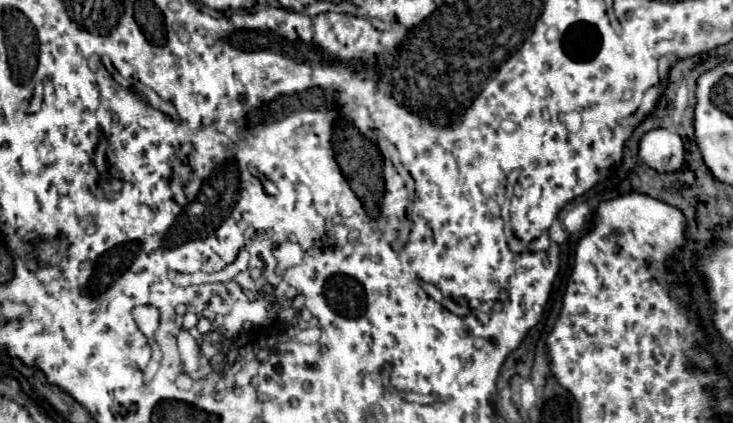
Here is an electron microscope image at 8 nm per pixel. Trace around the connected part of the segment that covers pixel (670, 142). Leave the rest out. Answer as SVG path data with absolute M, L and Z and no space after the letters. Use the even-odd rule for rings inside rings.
M657 128L641 138L639 156L657 172L679 172L685 164L685 146L677 132Z

